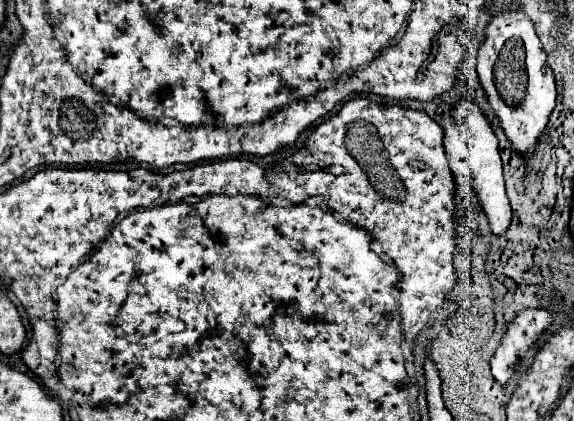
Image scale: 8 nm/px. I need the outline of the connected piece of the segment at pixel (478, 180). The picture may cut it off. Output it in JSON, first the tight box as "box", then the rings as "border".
{"box":[454,99,512,235],"border":[[[464,99],[456,109],[454,109],[454,121],[456,121],[456,127],[460,129],[468,149],[470,149],[470,169],[472,169],[472,183],[470,187],[474,189],[484,213],[486,213],[486,219],[488,219],[488,225],[492,229],[494,235],[504,235],[512,223],[512,211],[510,211],[510,203],[508,203],[508,197],[506,197],[506,191],[504,191],[504,179],[502,179],[502,161],[500,161],[500,149],[498,149],[498,139],[490,127],[490,123],[486,121],[486,117],[482,115],[480,107],[470,101],[470,99]]]}

